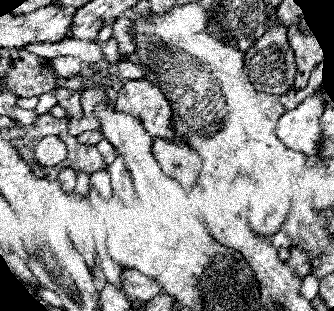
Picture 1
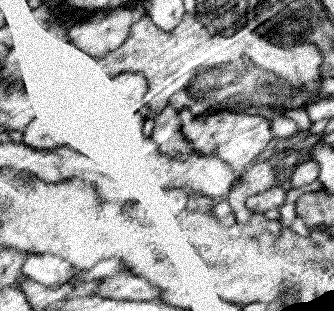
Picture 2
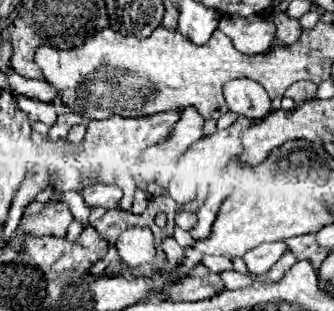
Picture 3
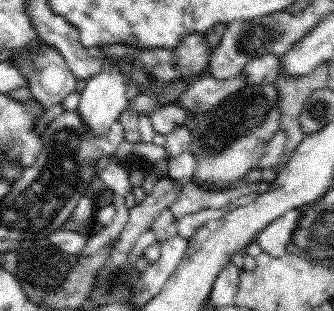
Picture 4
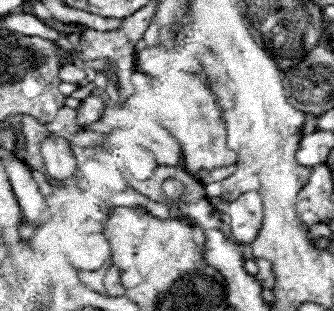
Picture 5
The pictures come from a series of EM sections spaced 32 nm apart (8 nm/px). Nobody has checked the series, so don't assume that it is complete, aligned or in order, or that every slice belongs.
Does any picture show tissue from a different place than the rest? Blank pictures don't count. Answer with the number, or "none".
4

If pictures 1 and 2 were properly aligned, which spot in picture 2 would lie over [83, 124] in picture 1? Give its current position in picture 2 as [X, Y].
[240, 207]

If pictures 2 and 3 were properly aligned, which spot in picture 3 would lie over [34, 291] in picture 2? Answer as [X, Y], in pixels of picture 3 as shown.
[277, 269]

